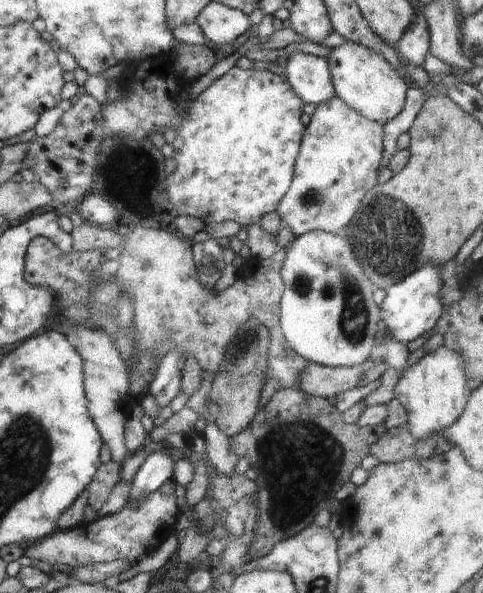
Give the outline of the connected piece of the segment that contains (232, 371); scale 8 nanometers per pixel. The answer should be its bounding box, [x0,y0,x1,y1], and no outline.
[207,317,269,437]

